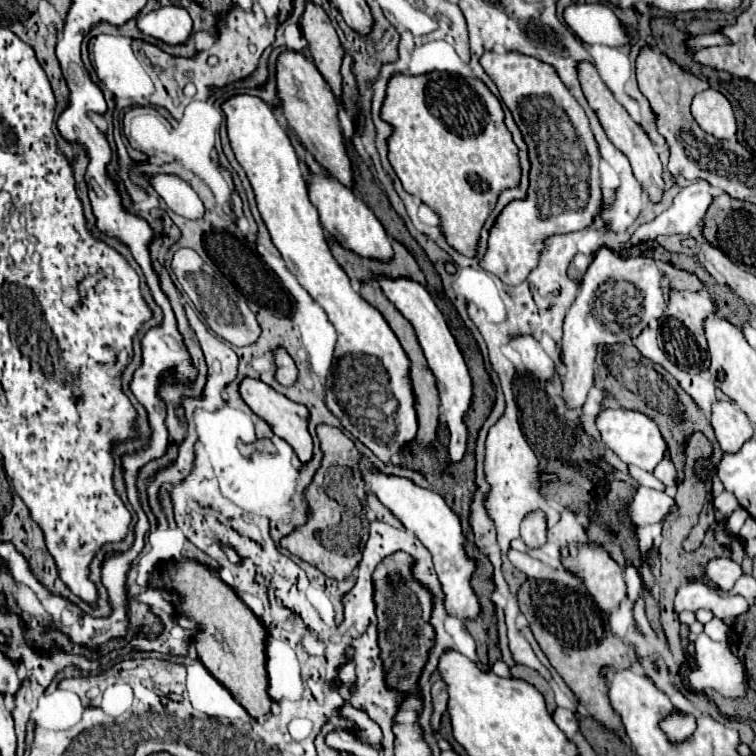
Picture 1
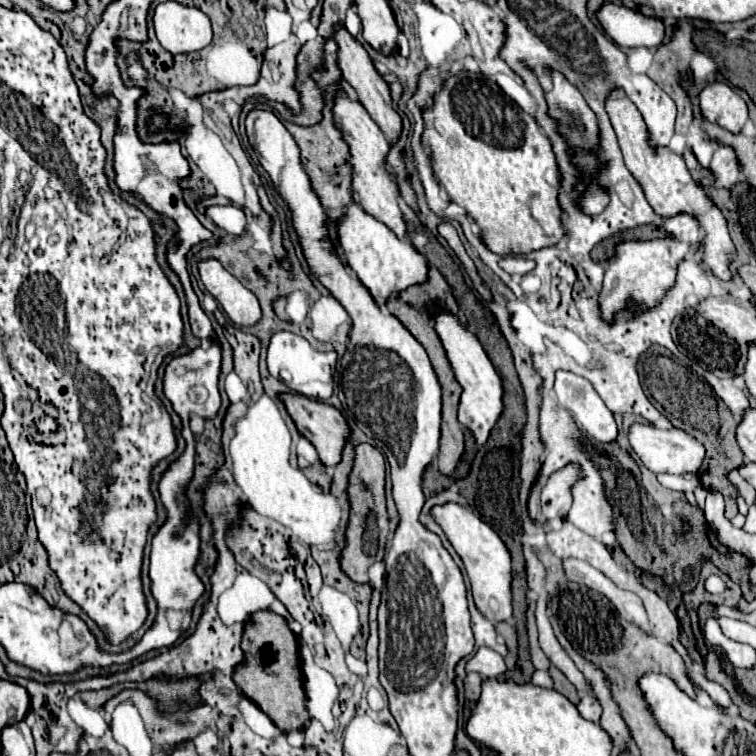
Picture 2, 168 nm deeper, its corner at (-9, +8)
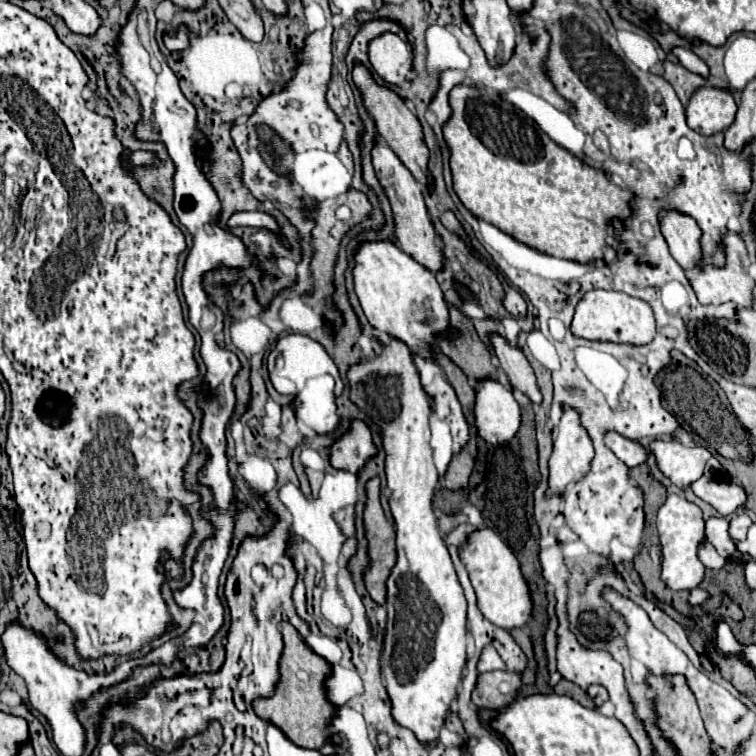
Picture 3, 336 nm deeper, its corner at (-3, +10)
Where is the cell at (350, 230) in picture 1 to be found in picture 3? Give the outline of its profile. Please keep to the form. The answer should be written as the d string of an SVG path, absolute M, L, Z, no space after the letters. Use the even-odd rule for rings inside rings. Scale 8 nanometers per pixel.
M380 240L360 246L354 266L354 288L368 322L378 332L404 342L414 354L426 360L436 362L436 354L440 352L436 342L442 336L456 336L456 330L450 328L448 302L436 276L392 242Z

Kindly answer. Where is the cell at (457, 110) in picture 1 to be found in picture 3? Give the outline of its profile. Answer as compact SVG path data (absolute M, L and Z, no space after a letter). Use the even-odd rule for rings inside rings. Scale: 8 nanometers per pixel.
M460 84L450 92L450 106L452 116L444 126L444 138L452 150L450 168L454 190L462 204L476 218L490 222L542 254L574 260L586 266L592 266L596 260L604 260L604 254L610 248L608 238L614 238L616 234L614 220L632 218L630 202L634 200L634 192L616 186L606 172L558 146L532 118L508 104L494 90Z

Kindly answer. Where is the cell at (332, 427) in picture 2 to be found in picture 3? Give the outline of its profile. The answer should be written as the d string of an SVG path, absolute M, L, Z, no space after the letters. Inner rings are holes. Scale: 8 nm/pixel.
M362 420L352 422L352 430L342 434L330 450L330 462L334 468L358 472L370 458L378 454L372 432Z

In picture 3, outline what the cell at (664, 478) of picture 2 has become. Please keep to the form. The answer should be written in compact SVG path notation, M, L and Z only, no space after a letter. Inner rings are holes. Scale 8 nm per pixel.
M702 476L698 482L692 484L692 492L700 496L704 502L712 504L722 516L736 512L736 508L746 502L746 492L742 486L720 484L706 476Z

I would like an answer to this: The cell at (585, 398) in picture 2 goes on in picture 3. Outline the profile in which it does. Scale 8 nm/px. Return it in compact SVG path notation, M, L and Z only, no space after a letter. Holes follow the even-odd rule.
M610 432L610 434L606 436L606 444L614 450L614 454L616 454L628 468L636 468L636 466L648 462L648 458L652 456L650 446L644 446L644 444L640 444L640 442L626 440L626 438L618 436L616 432Z

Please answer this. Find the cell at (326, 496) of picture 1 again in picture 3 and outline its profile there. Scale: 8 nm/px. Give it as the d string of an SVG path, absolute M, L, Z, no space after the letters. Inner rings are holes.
M378 478L370 480L368 486L368 506L364 510L364 524L368 530L368 542L370 542L370 556L372 566L366 572L366 588L372 596L372 600L380 606L384 606L386 598L386 586L388 574L392 572L392 566L396 564L396 530L386 520L382 508L380 508L380 482Z

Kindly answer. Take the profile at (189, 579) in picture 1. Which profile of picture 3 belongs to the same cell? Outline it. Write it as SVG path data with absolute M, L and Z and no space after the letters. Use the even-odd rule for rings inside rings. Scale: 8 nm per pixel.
M282 622L280 632L284 636L284 652L280 660L282 680L272 698L254 700L254 710L262 720L278 726L294 744L310 750L322 750L326 744L332 744L332 734L328 732L328 726L334 718L334 712L338 710L328 700L324 686L330 674L330 664L306 646L304 638L290 622Z

